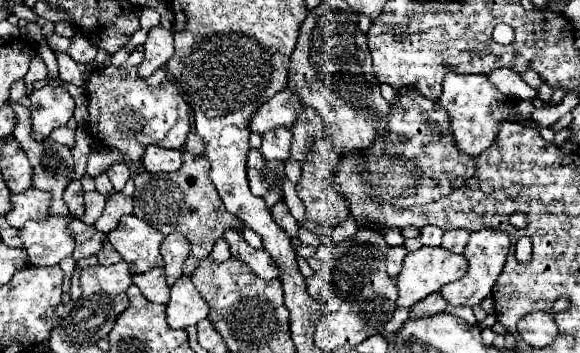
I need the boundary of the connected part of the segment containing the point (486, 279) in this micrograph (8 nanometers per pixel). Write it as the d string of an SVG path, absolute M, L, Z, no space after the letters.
M483 228L479 232L471 232L471 238L465 246L465 252L463 256L467 258L469 262L469 270L467 270L467 276L463 276L461 280L457 282L451 282L447 284L447 288L441 290L443 298L451 304L451 306L475 306L479 304L483 298L487 298L505 266L505 260L507 260L507 252L509 252L509 246L511 246L511 240L505 232L499 232L499 230L493 230L493 228Z

